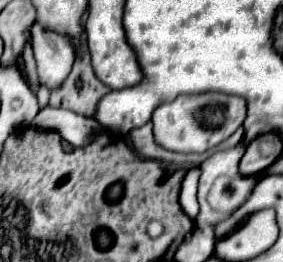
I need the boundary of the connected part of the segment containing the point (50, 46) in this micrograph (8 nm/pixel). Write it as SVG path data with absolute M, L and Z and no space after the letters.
M34 24L30 32L40 84L46 84L50 90L58 88L70 74L76 58L72 40L58 32L44 32L38 24Z

